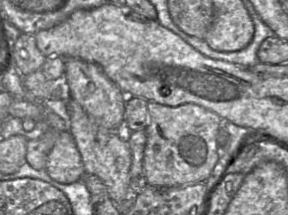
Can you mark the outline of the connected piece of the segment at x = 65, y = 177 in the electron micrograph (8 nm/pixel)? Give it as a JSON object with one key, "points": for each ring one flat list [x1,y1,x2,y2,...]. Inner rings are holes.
{"points":[[69,130,60,133,48,154,45,170,62,184,72,184,84,177,83,161]]}

